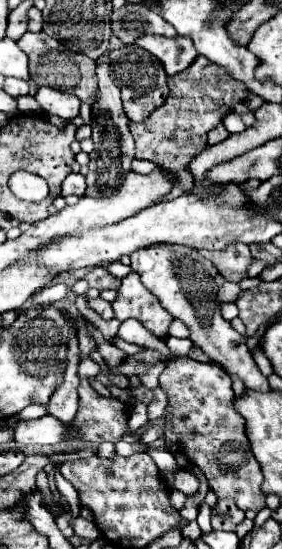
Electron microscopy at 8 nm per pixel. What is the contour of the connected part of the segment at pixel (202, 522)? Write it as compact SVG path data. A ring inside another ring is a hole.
M206 502L200 504L200 510L198 510L198 518L196 518L196 522L198 522L198 526L200 526L202 532L212 530L212 526L210 526L210 506L208 506Z

